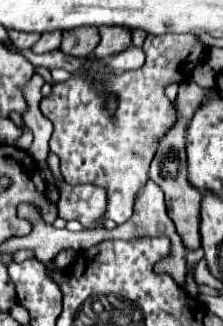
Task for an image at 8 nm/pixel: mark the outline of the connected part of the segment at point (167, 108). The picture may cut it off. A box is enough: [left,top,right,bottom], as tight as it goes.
[40,33,206,227]

